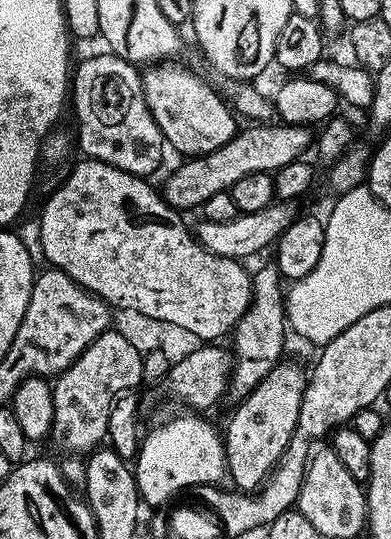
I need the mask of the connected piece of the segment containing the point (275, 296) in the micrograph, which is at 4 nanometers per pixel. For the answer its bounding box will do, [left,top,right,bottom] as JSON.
[229,258,287,400]

